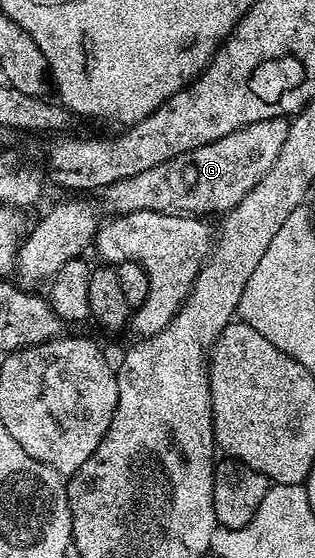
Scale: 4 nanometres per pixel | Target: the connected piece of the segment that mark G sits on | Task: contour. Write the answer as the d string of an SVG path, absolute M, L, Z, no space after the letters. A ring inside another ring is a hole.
M288 118L255 122L230 132L230 136L222 136L222 140L214 140L214 144L194 148L154 168L146 168L146 172L138 172L138 176L126 176L126 180L118 180L103 190L107 213L112 216L130 212L223 215L235 208L238 200L270 172L274 160L278 160L278 152L282 152L282 144L286 144L289 125Z

